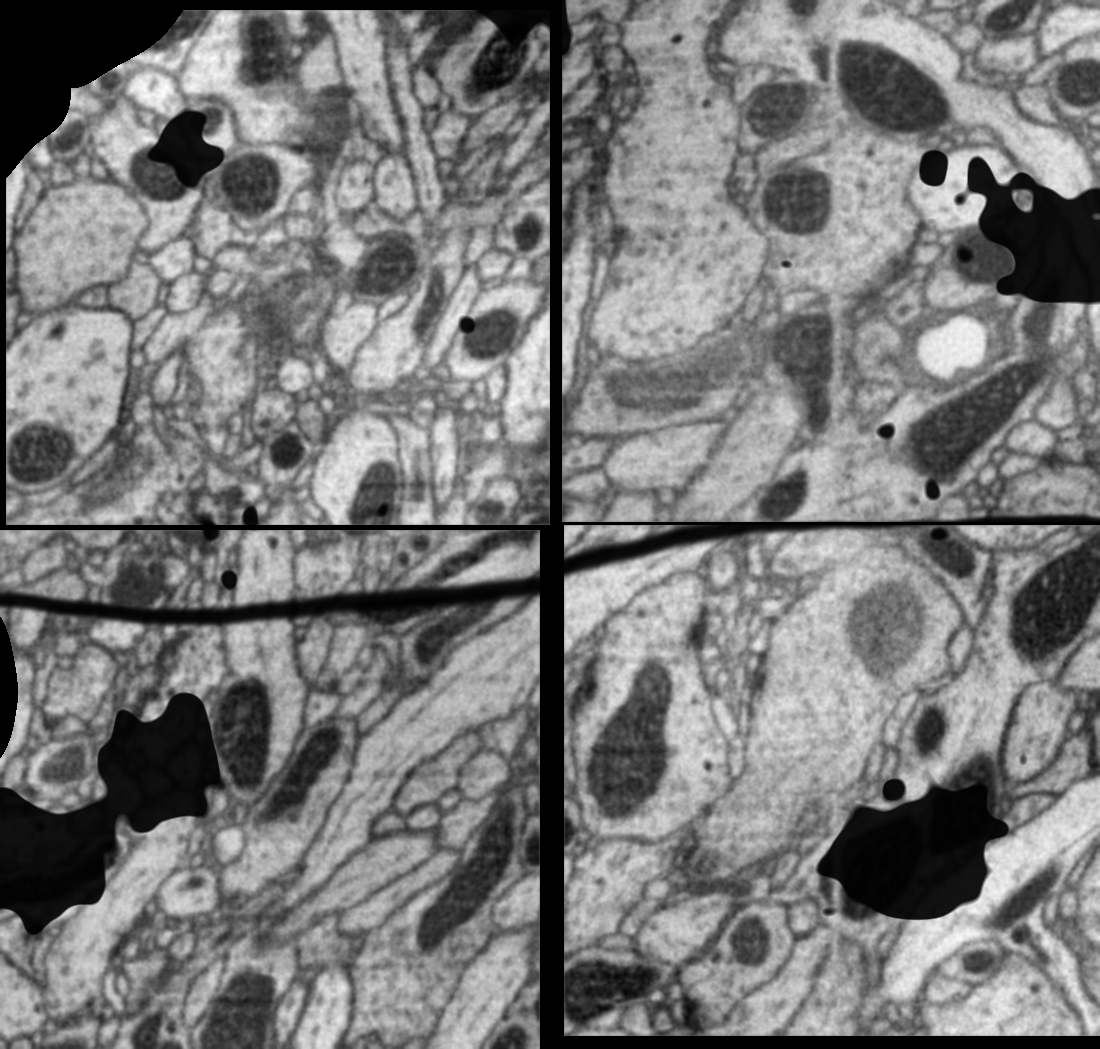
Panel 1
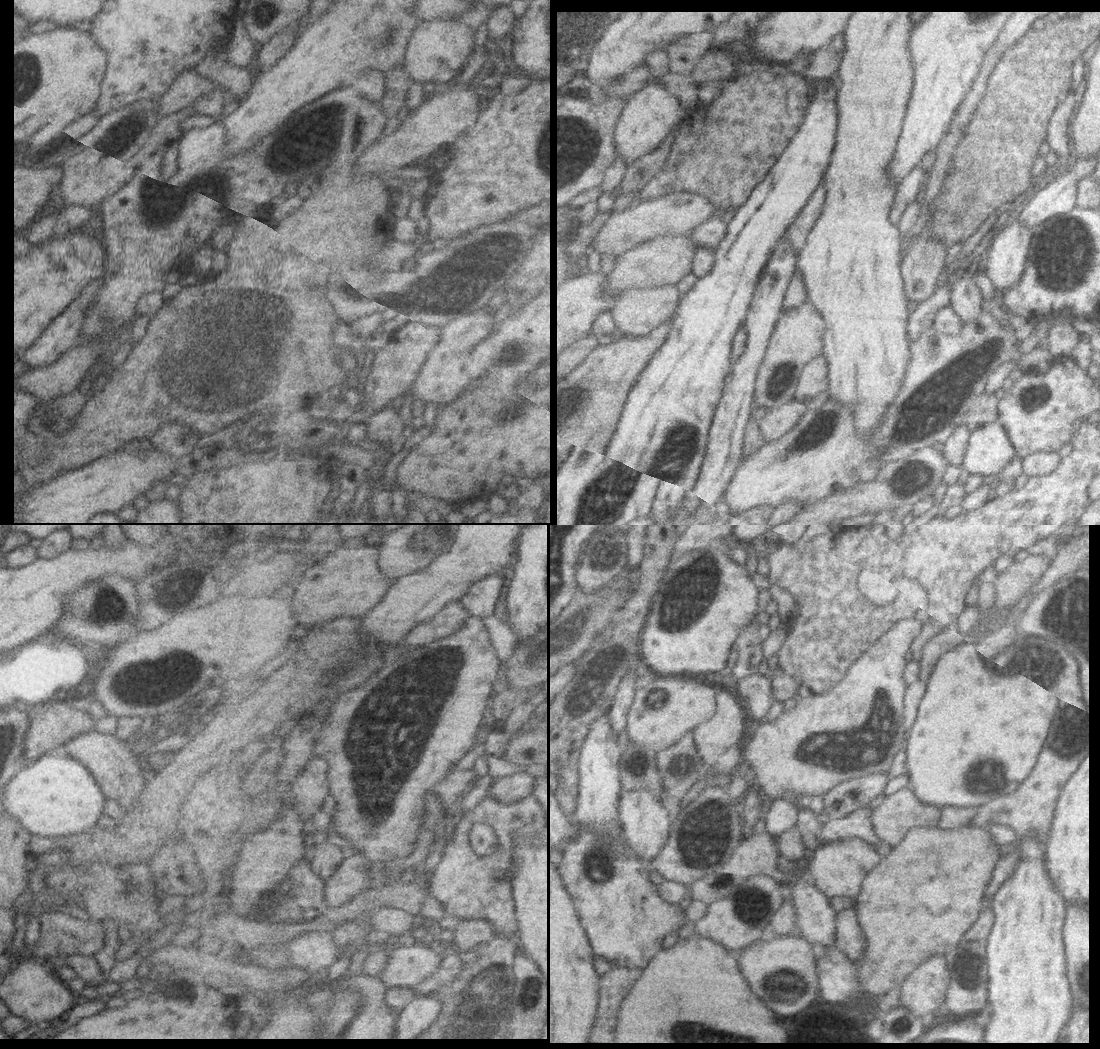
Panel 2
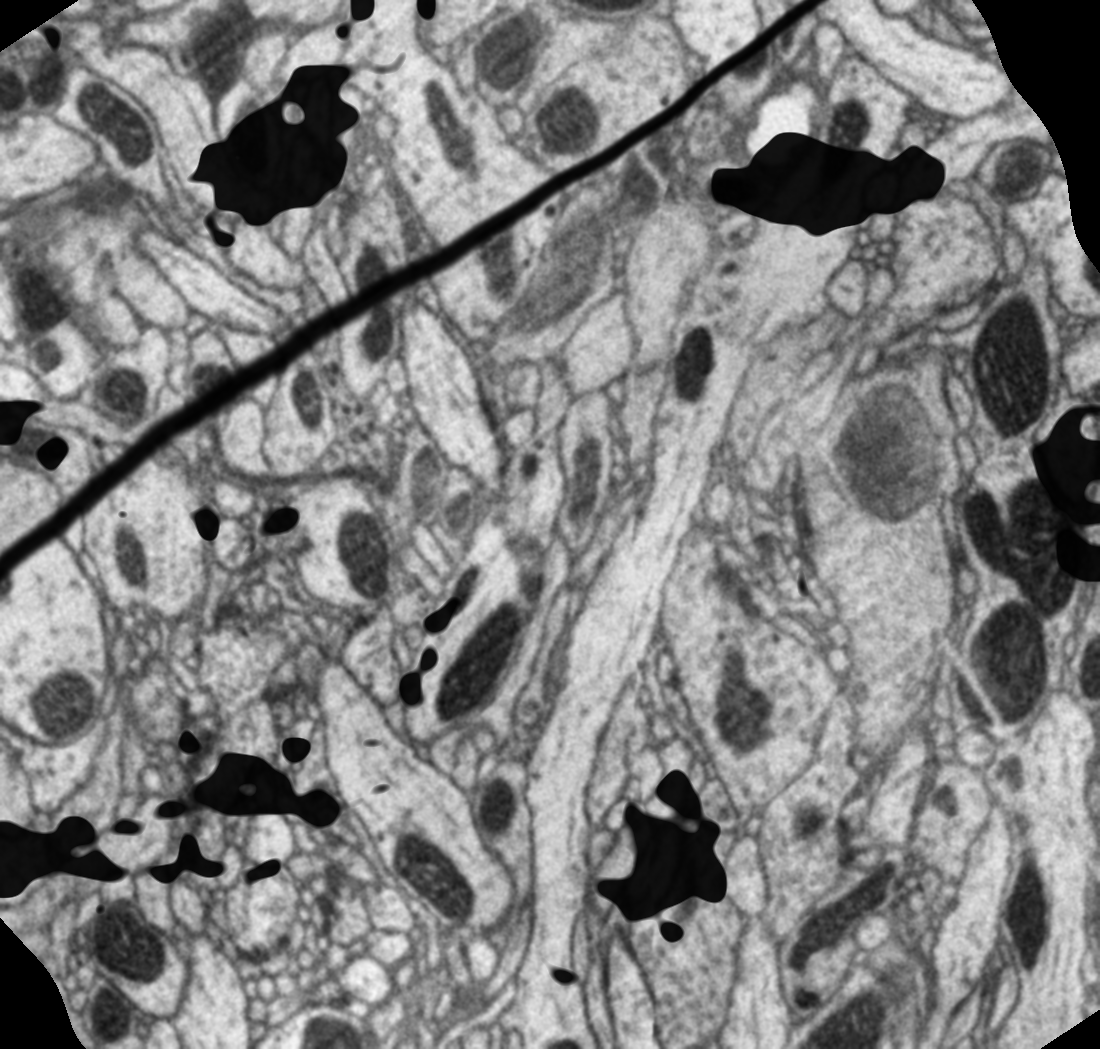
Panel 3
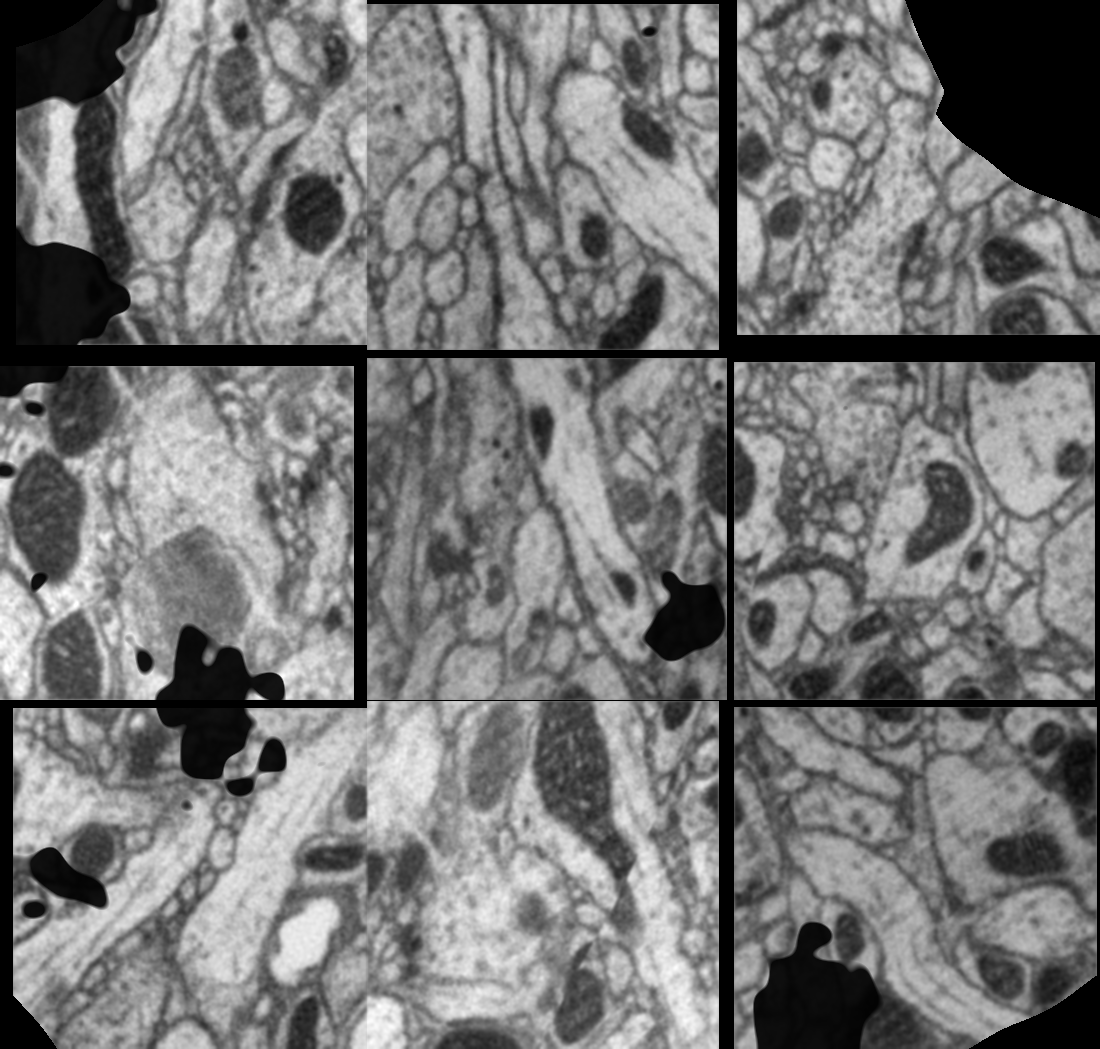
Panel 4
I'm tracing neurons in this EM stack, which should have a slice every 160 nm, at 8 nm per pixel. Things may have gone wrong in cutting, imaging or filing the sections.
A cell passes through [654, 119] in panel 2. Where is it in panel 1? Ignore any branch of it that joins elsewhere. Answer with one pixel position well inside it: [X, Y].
[519, 905]

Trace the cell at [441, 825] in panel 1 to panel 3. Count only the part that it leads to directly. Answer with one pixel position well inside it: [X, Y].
[675, 760]

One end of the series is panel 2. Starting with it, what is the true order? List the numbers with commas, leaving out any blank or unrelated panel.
2, 4, 3, 1

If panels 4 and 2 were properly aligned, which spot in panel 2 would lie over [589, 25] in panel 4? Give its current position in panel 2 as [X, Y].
[919, 199]

